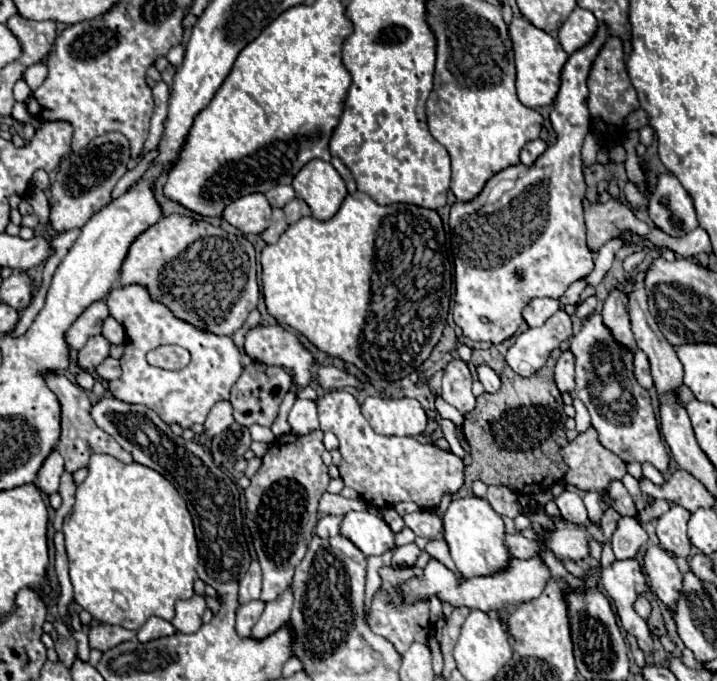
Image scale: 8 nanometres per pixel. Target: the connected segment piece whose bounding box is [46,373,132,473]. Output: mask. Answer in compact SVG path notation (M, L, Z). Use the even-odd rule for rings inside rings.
M52 373L46 377L48 387L58 395L58 401L62 405L62 437L60 437L60 445L58 451L64 457L64 467L68 473L74 473L82 467L88 465L88 459L94 453L106 453L112 455L124 463L132 463L132 455L126 453L108 433L104 433L90 417L90 399L86 395L86 391L78 385L74 385L72 381L68 381L62 373Z

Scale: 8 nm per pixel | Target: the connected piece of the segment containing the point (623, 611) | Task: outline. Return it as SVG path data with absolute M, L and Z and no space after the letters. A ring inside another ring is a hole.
M636 559L626 561L614 561L610 567L602 569L602 585L610 599L616 605L616 613L622 619L622 627L626 633L636 637L638 647L644 651L644 655L654 655L654 639L648 629L648 623L640 619L634 611L634 601L638 595L646 591L646 579L642 575L642 569Z

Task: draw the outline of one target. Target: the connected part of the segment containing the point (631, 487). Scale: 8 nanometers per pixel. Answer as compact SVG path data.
M626 473L626 475L622 477L622 483L624 483L624 487L628 489L628 493L632 495L634 503L638 505L638 509L642 509L642 507L644 507L644 501L642 501L642 493L640 493L640 489L638 489L638 481L636 481L630 473Z

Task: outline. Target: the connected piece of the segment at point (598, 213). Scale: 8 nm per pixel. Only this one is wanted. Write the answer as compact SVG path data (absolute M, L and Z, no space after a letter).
M616 177L610 179L608 191L612 195L612 199L608 203L590 205L588 201L584 201L588 247L590 247L592 253L596 253L608 239L620 235L622 231L638 233L642 237L650 233L650 227L644 221L638 221L626 205L618 203L620 189L618 189L618 183L616 183Z

